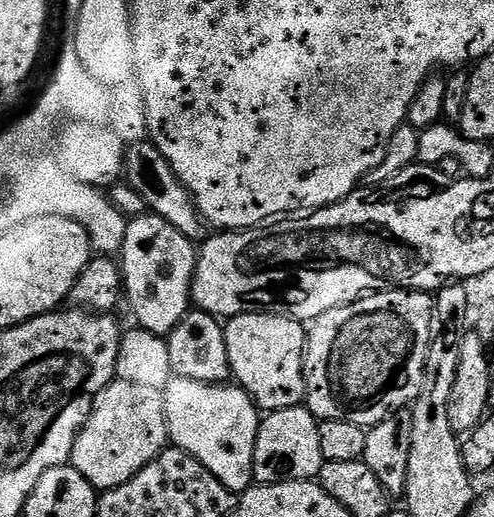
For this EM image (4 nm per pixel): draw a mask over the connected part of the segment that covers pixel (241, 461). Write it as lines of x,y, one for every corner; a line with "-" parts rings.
172,377
162,391
170,445
205,464
205,468
232,492
250,490
255,482
253,452
261,411
243,387

